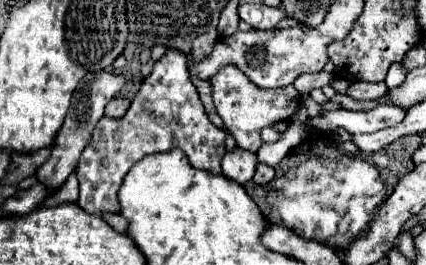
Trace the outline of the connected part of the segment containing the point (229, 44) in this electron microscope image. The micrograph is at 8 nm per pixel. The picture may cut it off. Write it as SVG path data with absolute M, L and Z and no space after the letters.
M327 16L327 20L321 26L313 30L303 28L287 28L287 30L249 30L241 32L237 30L233 36L221 36L203 60L195 60L191 54L189 60L189 74L191 78L199 80L211 80L221 68L227 64L237 66L247 78L259 86L259 88L283 88L291 84L297 76L305 72L321 72L327 64L327 44L335 40L341 40L341 24L337 18Z

